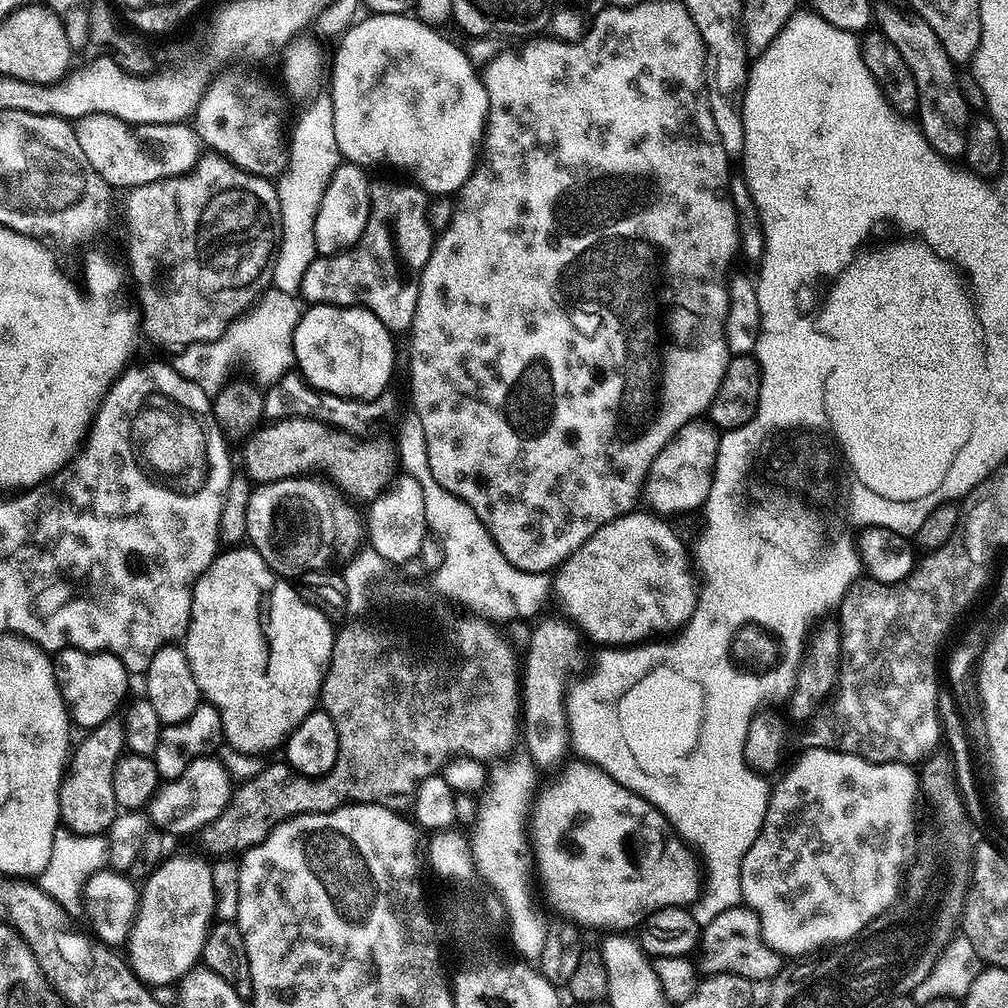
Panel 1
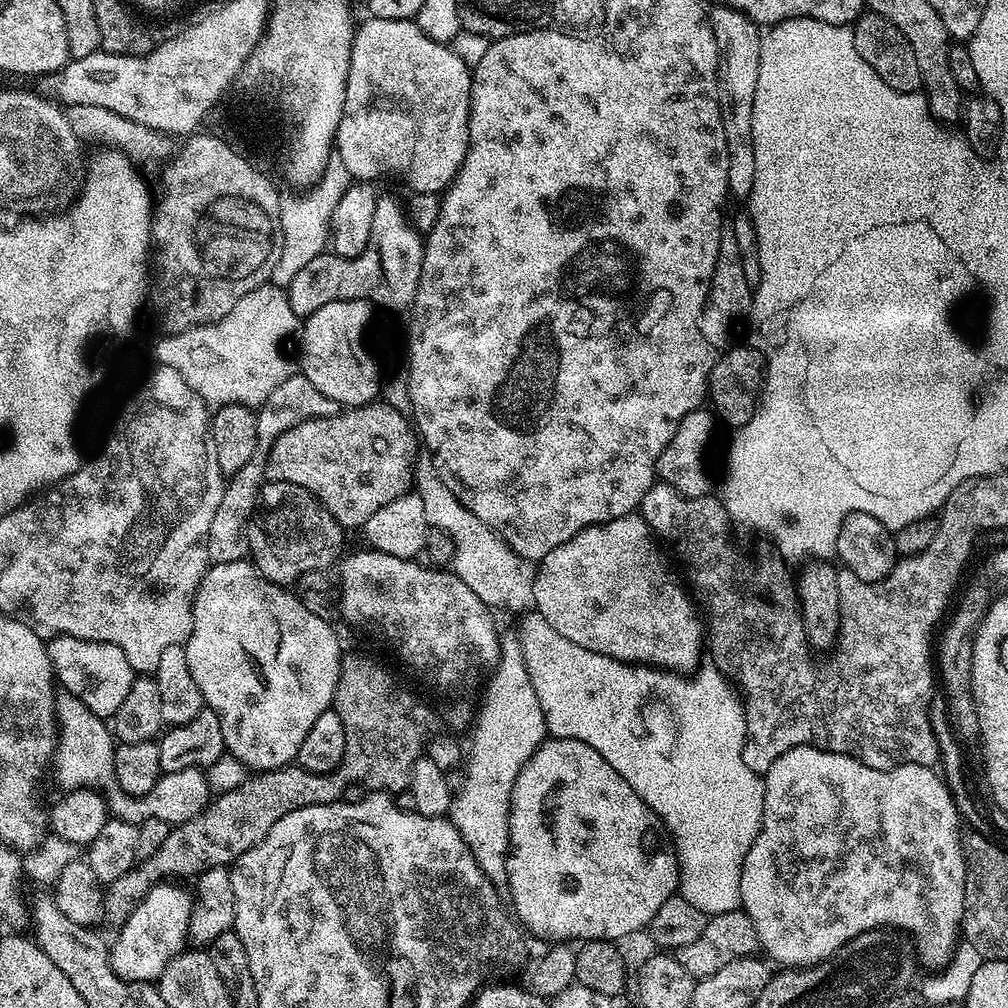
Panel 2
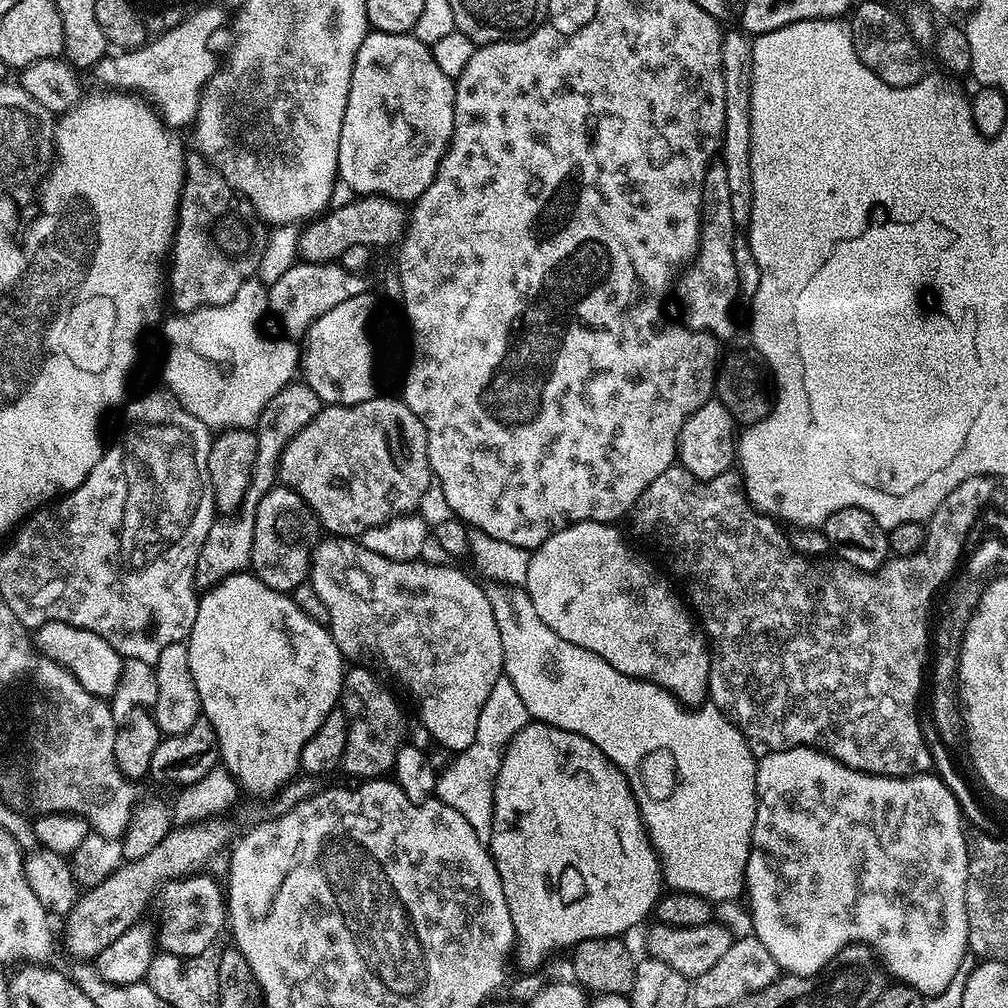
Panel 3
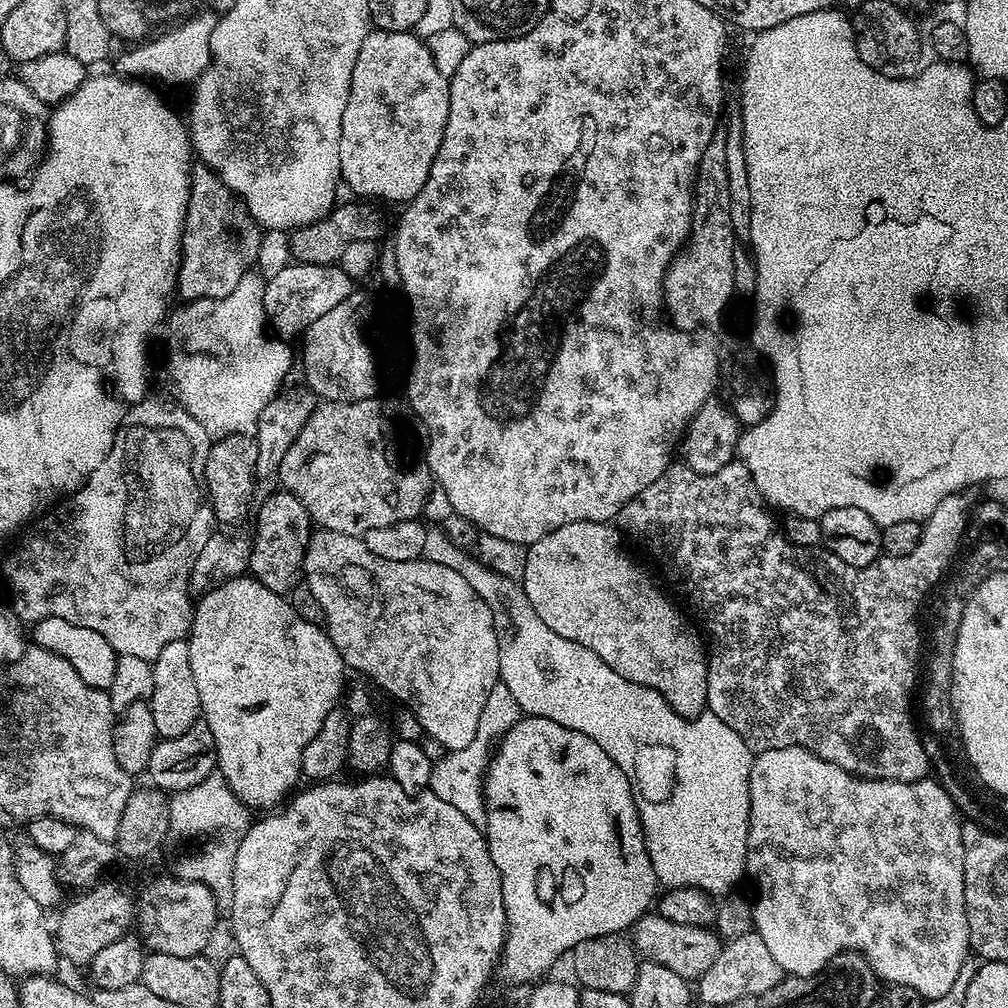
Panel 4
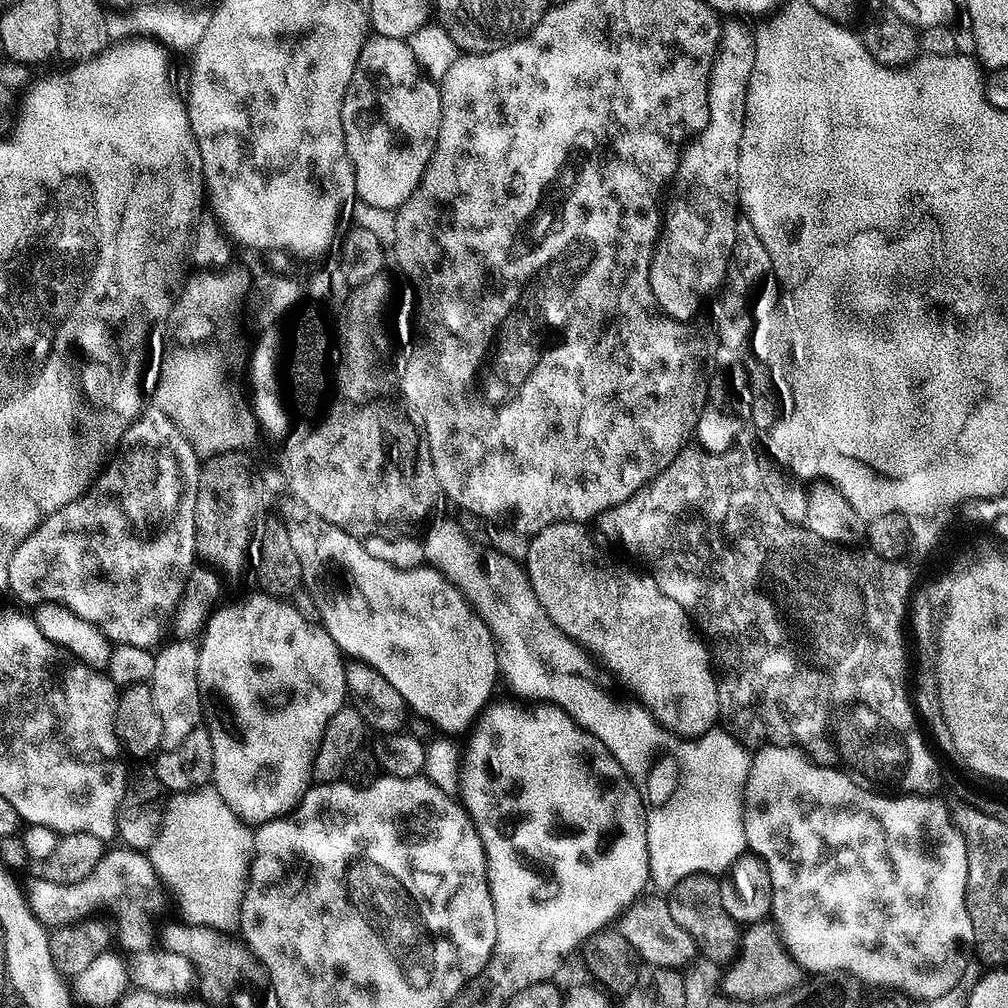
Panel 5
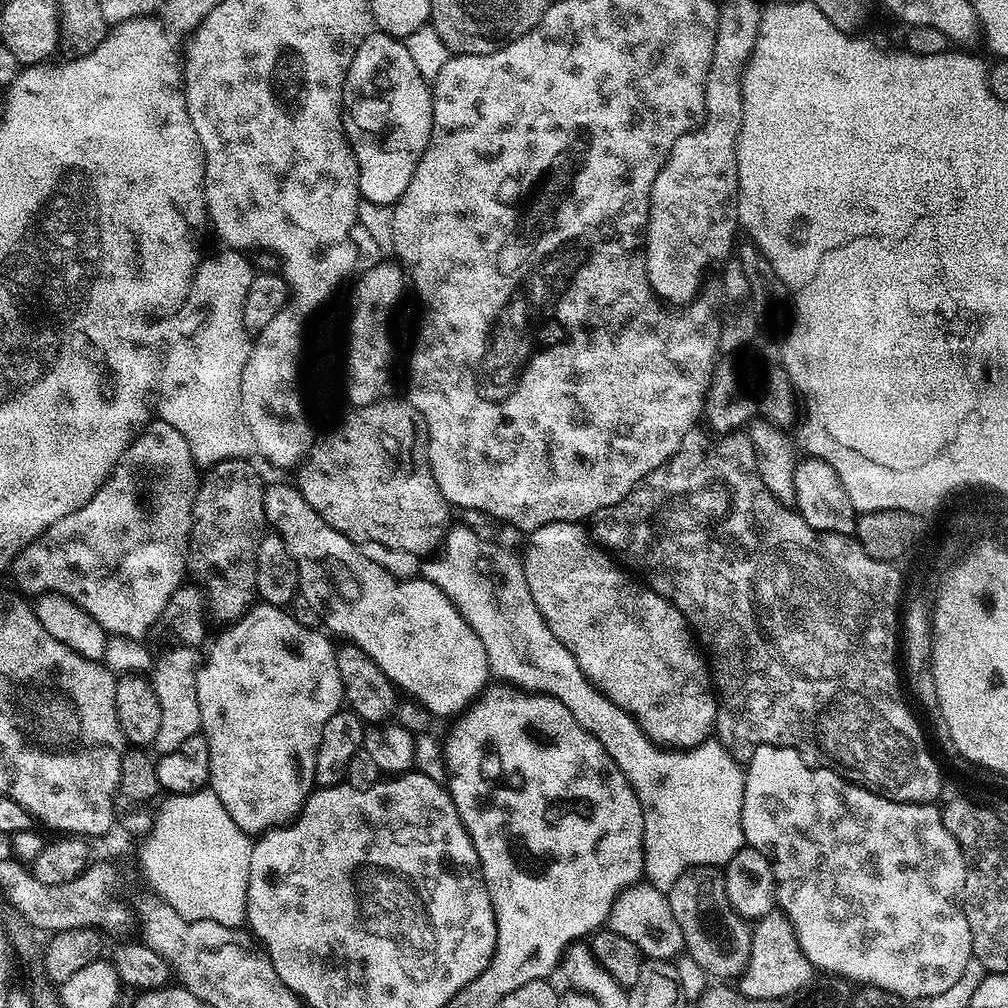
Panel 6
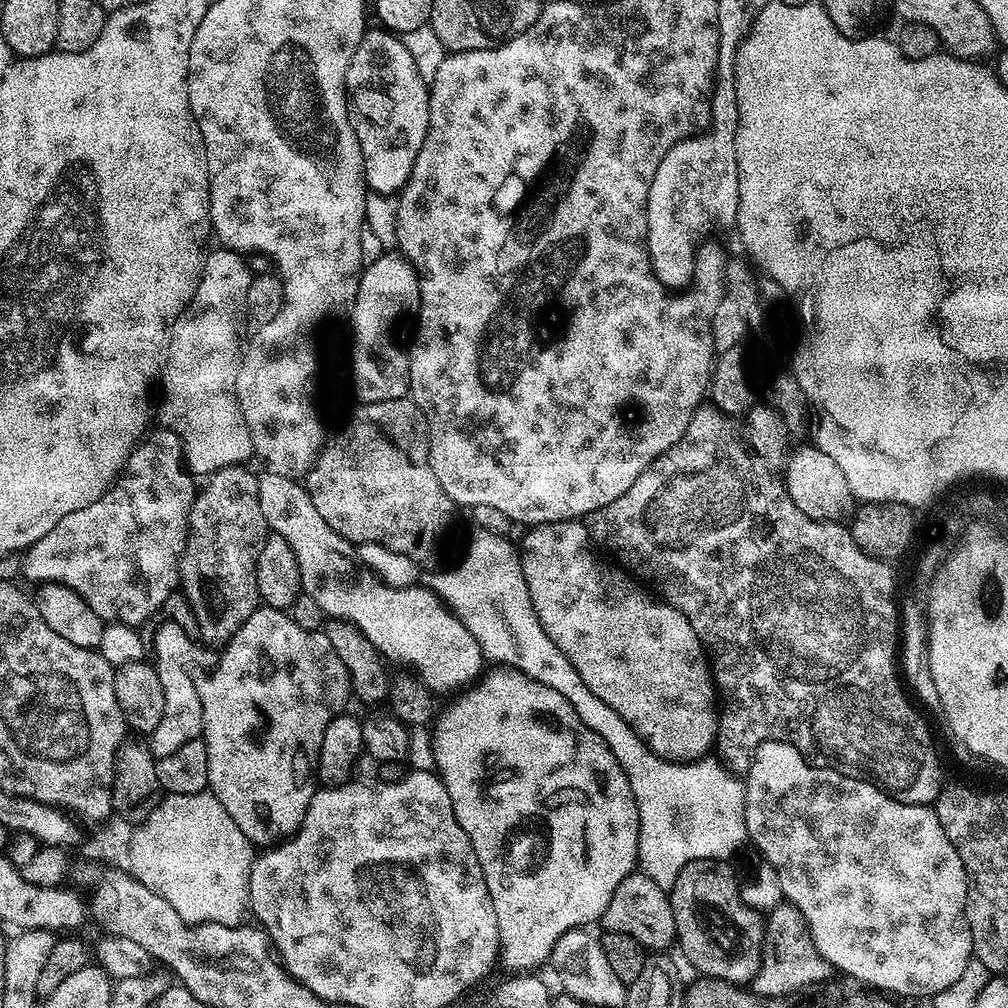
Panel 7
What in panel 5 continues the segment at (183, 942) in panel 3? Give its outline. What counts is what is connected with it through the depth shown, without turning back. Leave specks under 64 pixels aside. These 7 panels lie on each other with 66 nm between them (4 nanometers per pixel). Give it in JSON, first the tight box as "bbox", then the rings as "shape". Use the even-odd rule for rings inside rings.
{"bbox":[26,846,168,954],"shape":[[[112,846],[112,847],[109,847],[107,851],[105,851],[104,856],[98,862],[96,867],[94,867],[94,870],[92,870],[90,874],[87,874],[86,878],[82,879],[80,882],[75,882],[75,883],[71,883],[70,885],[66,885],[66,884],[59,884],[58,882],[50,882],[43,878],[37,878],[37,880],[32,880],[29,882],[29,884],[27,882],[26,893],[27,893],[29,905],[30,907],[32,907],[34,914],[41,921],[41,923],[43,923],[49,929],[55,930],[66,924],[71,924],[78,919],[89,917],[95,911],[93,909],[100,907],[102,904],[113,904],[116,910],[116,914],[118,916],[118,920],[120,922],[120,932],[118,928],[118,936],[119,939],[120,936],[122,939],[124,939],[125,946],[128,947],[130,950],[129,953],[135,954],[138,952],[150,951],[157,947],[158,943],[156,943],[156,935],[158,935],[160,932],[160,919],[163,918],[164,907],[166,907],[168,904],[167,898],[164,897],[164,892],[166,893],[165,885],[162,883],[160,875],[158,875],[158,873],[154,870],[152,861],[148,859],[147,855],[145,855],[143,851],[137,850],[135,848],[126,848],[123,846]]]}

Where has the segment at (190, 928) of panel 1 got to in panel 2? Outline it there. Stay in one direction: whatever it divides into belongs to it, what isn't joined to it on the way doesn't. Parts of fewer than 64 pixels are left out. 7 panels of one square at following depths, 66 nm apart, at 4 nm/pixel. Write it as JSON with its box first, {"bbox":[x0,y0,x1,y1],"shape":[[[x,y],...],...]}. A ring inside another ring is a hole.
{"bbox":[110,882,193,983],"shape":[[[161,882],[145,892],[136,908],[129,913],[128,919],[119,925],[116,941],[110,944],[110,955],[112,957],[112,969],[124,980],[138,980],[141,983],[157,981],[163,970],[171,960],[177,957],[186,946],[188,923],[192,913],[193,893],[184,888],[179,888],[176,882]]]}

